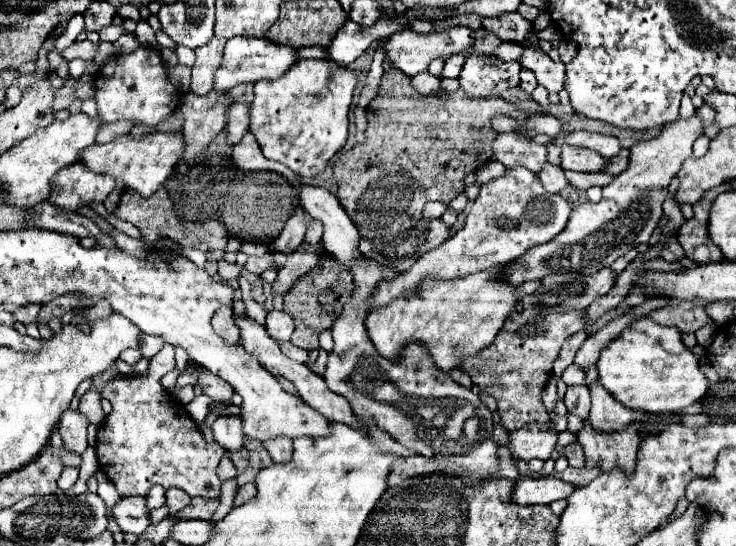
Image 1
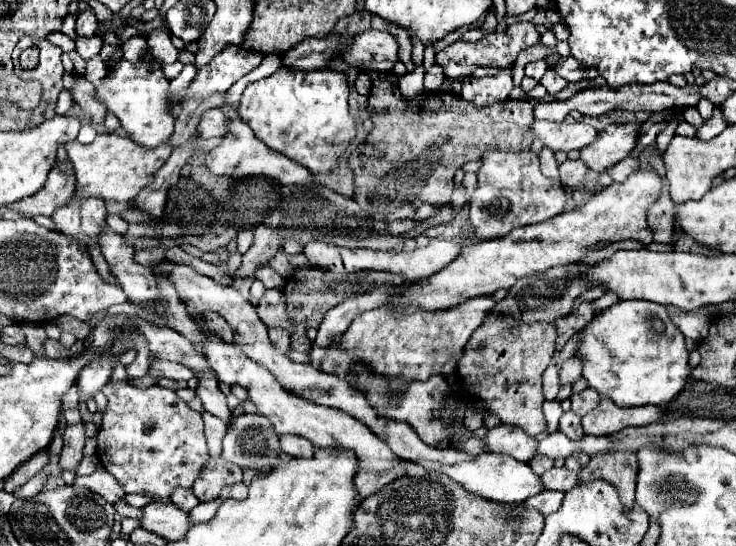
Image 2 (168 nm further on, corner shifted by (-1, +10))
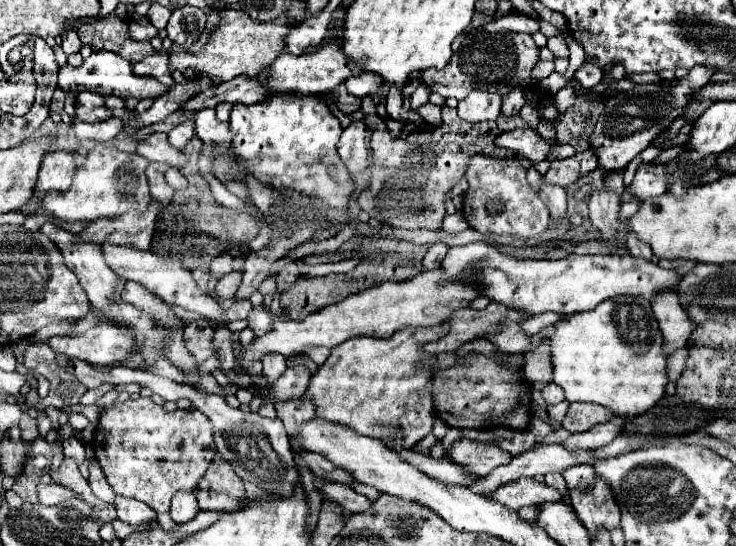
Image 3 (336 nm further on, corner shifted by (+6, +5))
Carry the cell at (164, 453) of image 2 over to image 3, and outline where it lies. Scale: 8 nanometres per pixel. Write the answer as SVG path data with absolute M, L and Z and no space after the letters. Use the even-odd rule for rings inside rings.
M150 397L128 399L124 403L116 401L110 407L106 407L106 411L100 417L94 455L102 467L108 483L112 485L114 493L144 501L156 513L168 513L174 493L194 491L198 487L198 481L206 473L206 469L216 453L212 433L214 433L214 429L212 429L210 419L206 419L206 415L196 409L166 411L162 405L156 405Z

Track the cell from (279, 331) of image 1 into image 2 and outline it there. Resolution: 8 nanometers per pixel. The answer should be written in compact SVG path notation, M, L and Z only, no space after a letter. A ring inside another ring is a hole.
M271 328L269 330L269 338L271 342L281 350L281 352L289 352L289 332L283 328Z

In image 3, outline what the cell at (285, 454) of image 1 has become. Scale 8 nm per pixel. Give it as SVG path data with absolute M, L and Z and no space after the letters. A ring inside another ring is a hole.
M304 451L300 457L312 469L312 473L318 475L318 477L324 477L324 479L330 479L330 481L336 481L336 483L344 483L344 485L350 485L350 487L356 483L354 477L346 469L330 463L324 455Z

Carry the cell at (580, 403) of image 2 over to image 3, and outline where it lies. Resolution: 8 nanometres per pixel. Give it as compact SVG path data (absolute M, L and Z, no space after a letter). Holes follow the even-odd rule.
M572 403L564 421L562 421L562 427L570 433L582 433L582 431L590 431L598 423L610 421L612 417L616 417L616 415L602 405Z

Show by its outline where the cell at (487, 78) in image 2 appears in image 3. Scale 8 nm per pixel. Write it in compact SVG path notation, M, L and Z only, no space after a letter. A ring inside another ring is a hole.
M470 91L470 95L458 103L458 115L464 121L496 121L500 105L502 99L496 93Z

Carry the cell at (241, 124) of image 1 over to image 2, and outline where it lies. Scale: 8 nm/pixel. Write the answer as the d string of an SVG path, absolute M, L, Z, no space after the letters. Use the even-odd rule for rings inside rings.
M213 108L201 116L197 130L201 138L213 138L213 136L225 136L227 126L229 126L229 116L221 108Z

